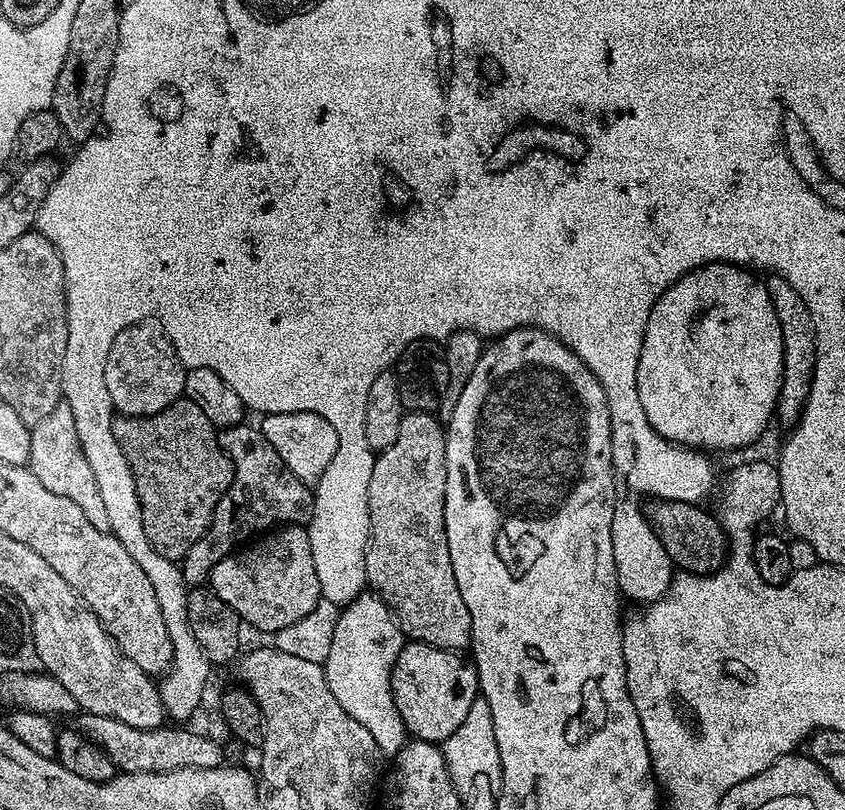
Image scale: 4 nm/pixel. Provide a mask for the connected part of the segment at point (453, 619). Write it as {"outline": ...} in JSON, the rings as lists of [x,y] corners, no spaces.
{"outline":[[[408,412],[400,423],[398,438],[377,455],[374,474],[370,474],[370,536],[368,553],[364,557],[367,587],[388,605],[401,632],[409,641],[429,644],[435,648],[464,650],[472,643],[472,627],[470,610],[466,610],[466,602],[462,602],[462,593],[459,592],[458,581],[454,578],[454,566],[450,566],[450,546],[446,546],[445,431],[445,425],[433,413]]]}

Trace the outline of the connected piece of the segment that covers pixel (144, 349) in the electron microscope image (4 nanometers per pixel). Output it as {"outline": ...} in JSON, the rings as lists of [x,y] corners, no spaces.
{"outline":[[[155,322],[132,324],[126,330],[122,330],[110,346],[110,354],[104,363],[104,391],[111,407],[119,415],[153,416],[166,410],[166,406],[170,406],[175,400],[184,396],[185,371],[185,366],[178,358],[170,338],[159,324]]]}

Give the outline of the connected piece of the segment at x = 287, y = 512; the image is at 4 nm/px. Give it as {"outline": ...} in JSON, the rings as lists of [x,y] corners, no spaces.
{"outline":[[[245,422],[219,429],[220,445],[232,460],[234,478],[228,487],[227,496],[218,502],[208,532],[198,538],[198,542],[194,542],[194,546],[190,546],[190,550],[184,555],[184,581],[189,586],[203,585],[211,577],[214,566],[222,562],[222,558],[231,556],[257,534],[289,524],[307,526],[312,520],[313,489],[294,478],[290,466],[286,466],[286,462],[278,458],[278,450],[274,450],[274,446],[266,442],[259,427],[252,425],[251,428],[250,424]]]}

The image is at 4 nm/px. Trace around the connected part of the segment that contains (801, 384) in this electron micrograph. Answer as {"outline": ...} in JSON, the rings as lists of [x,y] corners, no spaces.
{"outline":[[[772,274],[767,277],[766,283],[770,302],[774,302],[778,326],[782,326],[782,386],[774,416],[777,421],[792,426],[797,423],[812,385],[816,361],[816,327],[814,318],[810,318],[810,310],[806,310],[806,302],[802,302],[802,294],[798,294],[798,290],[794,290],[786,278]]]}

